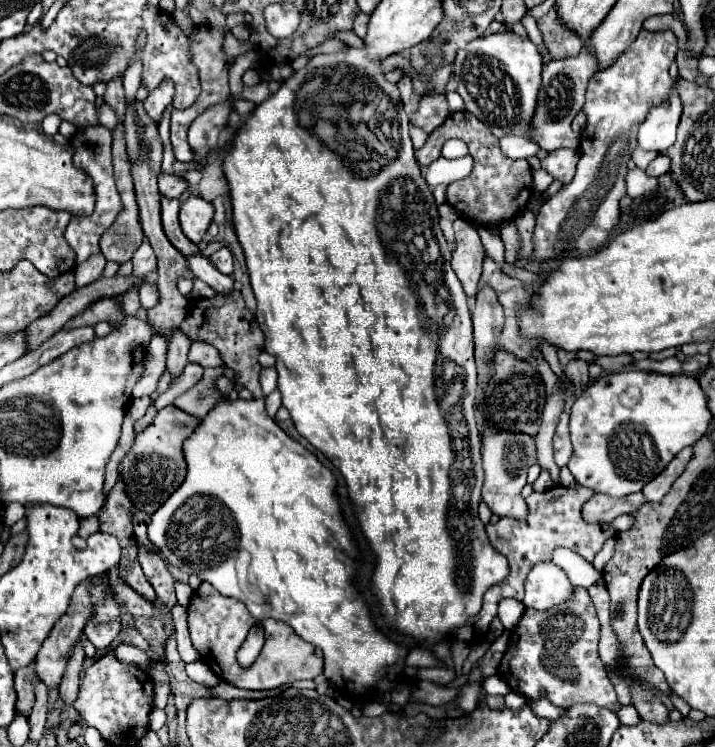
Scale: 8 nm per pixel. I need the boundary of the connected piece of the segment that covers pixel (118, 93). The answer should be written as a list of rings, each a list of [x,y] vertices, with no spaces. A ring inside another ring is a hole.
[[[115,76],[107,82],[107,92],[105,92],[105,102],[109,106],[113,106],[113,110],[117,110],[119,118],[123,120],[123,112],[125,112],[125,92],[123,92],[123,76]]]

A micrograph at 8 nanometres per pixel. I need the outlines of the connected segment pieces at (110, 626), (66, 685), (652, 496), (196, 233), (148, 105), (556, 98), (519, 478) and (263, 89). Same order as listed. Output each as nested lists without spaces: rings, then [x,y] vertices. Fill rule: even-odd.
[[[89,620],[85,626],[85,634],[87,638],[95,644],[97,650],[105,650],[113,644],[113,640],[117,638],[121,630],[121,622],[113,620],[113,622],[93,622]]]
[[[77,642],[77,646],[73,648],[73,654],[71,654],[71,660],[67,664],[67,670],[63,674],[63,680],[59,684],[59,696],[61,700],[65,702],[65,706],[73,706],[77,696],[79,696],[79,684],[81,684],[81,672],[83,672],[83,662],[85,658],[85,652],[81,648],[81,642]]]
[[[683,448],[683,452],[673,462],[669,462],[669,466],[655,480],[651,480],[649,484],[645,484],[645,488],[641,490],[643,496],[645,496],[645,502],[659,502],[669,492],[673,480],[683,472],[685,464],[689,462],[691,452],[693,452],[691,448]]]
[[[189,196],[183,204],[181,204],[181,210],[179,210],[179,222],[181,222],[181,228],[185,232],[185,236],[191,240],[191,242],[199,242],[203,240],[211,220],[213,220],[213,204],[203,200],[201,196]]]
[[[165,78],[165,80],[147,96],[147,100],[145,100],[143,104],[145,104],[145,110],[149,112],[149,116],[153,116],[153,120],[159,120],[159,118],[161,118],[163,110],[165,110],[165,108],[171,104],[171,100],[173,100],[173,94],[175,94],[175,84],[173,84],[173,80]]]
[[[589,40],[583,44],[583,50],[575,58],[565,60],[551,60],[543,66],[543,86],[541,86],[541,102],[537,102],[537,132],[541,132],[541,140],[537,144],[547,152],[557,148],[579,148],[579,136],[571,130],[571,120],[583,108],[585,102],[585,88],[589,78],[597,72],[599,62],[597,56],[589,50]]]
[[[485,422],[483,426],[483,468],[485,468],[485,486],[483,486],[483,502],[497,516],[507,516],[513,520],[525,520],[529,510],[521,496],[523,486],[527,484],[527,468],[537,464],[537,446],[535,438],[521,432],[509,432],[493,422]]]
[[[270,81],[269,83],[261,82],[261,84],[253,86],[253,88],[247,88],[247,86],[245,86],[245,90],[243,90],[243,98],[261,104],[263,100],[267,100],[271,94],[275,93],[281,87],[281,84],[281,82]]]

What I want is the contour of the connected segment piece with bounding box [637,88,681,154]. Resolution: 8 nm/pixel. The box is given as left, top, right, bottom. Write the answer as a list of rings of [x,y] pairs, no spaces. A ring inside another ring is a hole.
[[[673,88],[669,100],[663,106],[653,108],[645,118],[645,122],[639,126],[637,146],[643,150],[663,154],[675,142],[679,116],[681,116],[681,100],[677,96],[677,90]]]

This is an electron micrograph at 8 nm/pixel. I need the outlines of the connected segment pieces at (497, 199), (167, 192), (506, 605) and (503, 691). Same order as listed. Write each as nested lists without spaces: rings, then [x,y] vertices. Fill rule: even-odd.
[[[469,112],[451,114],[445,120],[443,126],[439,126],[433,134],[429,134],[425,146],[415,152],[417,160],[421,164],[431,164],[433,160],[437,160],[441,156],[443,144],[449,138],[459,138],[469,146],[469,154],[473,156],[475,166],[473,166],[473,172],[467,178],[447,186],[447,202],[457,210],[457,214],[465,222],[471,222],[471,224],[477,224],[477,226],[501,228],[503,224],[515,220],[525,210],[525,206],[529,204],[529,198],[535,192],[531,168],[529,168],[527,160],[507,158],[499,148],[497,136],[493,136],[489,132],[489,128],[485,128],[485,124],[481,124]]]
[[[159,174],[157,178],[159,178],[159,192],[167,198],[179,198],[189,188],[189,182],[175,174]]]
[[[503,598],[499,602],[499,618],[503,622],[503,626],[507,626],[507,630],[513,630],[519,622],[519,618],[523,616],[523,602],[515,600],[515,598]]]
[[[497,675],[484,679],[483,688],[486,693],[490,695],[505,696],[507,693],[510,692],[508,684]]]

